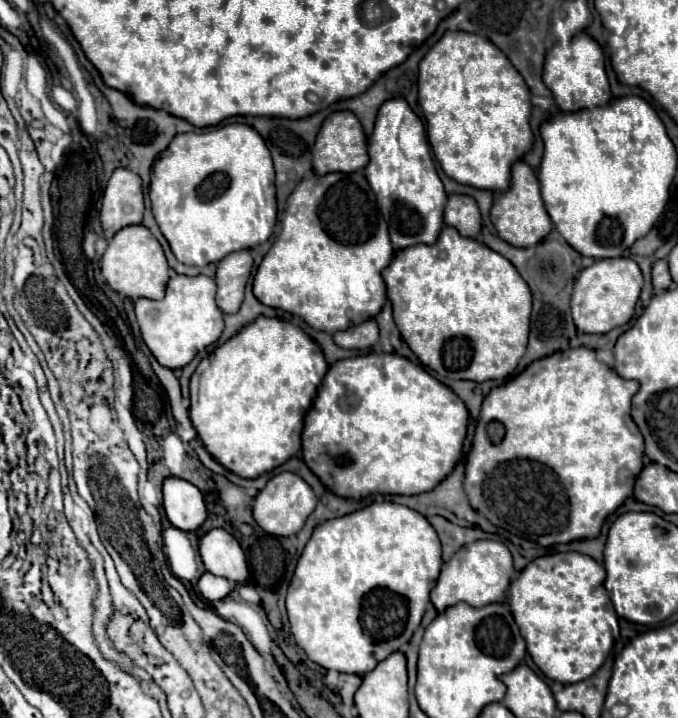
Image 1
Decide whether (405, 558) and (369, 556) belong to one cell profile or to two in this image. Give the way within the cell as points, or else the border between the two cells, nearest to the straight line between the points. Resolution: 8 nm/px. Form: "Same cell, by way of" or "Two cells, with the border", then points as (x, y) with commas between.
Same cell, by way of (387, 554)

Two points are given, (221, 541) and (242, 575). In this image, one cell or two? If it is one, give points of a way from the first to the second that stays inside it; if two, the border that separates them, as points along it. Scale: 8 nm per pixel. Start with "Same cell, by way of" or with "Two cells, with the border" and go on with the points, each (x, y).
Same cell, by way of (228, 562)

